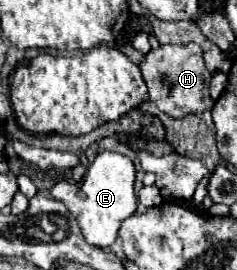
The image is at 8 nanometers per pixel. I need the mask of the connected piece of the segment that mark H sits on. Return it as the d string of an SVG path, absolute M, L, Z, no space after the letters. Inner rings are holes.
M198 44L160 46L156 50L150 50L144 56L140 70L150 90L150 100L172 118L184 118L186 114L198 114L214 106L214 100L208 92L212 74L204 64L202 48ZM162 76L166 76L166 80L162 80Z

